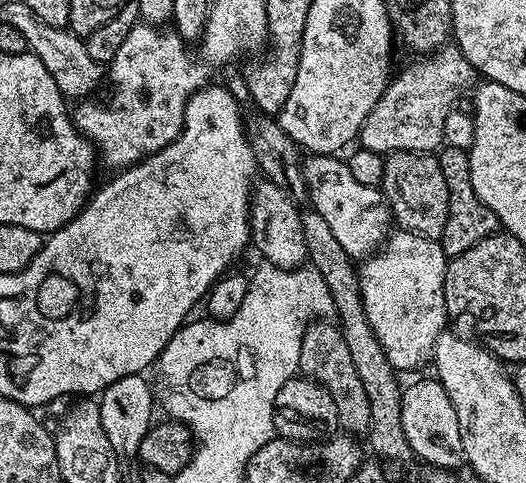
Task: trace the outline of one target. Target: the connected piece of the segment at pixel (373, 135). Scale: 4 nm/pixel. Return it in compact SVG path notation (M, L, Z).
M446 45L417 61L385 88L375 109L371 109L367 121L363 121L360 146L380 157L388 157L394 151L436 152L445 135L445 118L456 105L457 98L469 86L474 86L474 75L473 66L456 45Z

